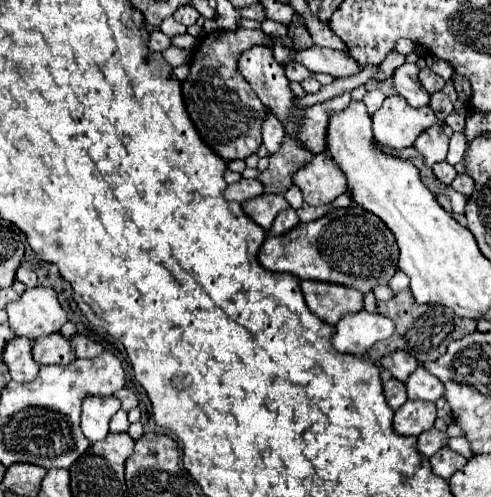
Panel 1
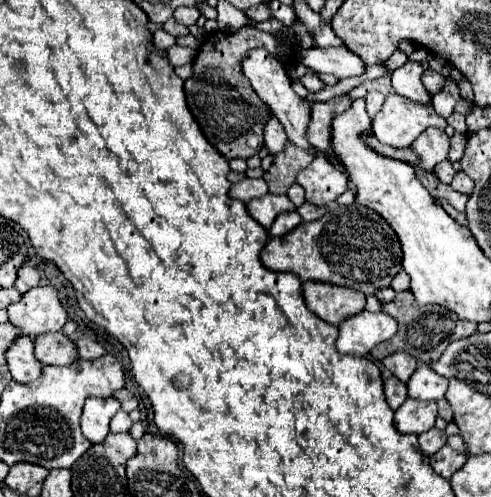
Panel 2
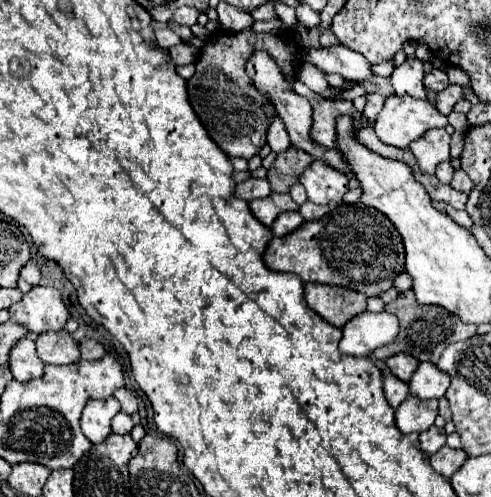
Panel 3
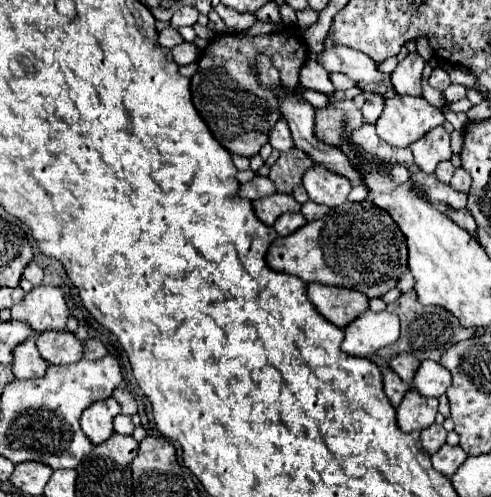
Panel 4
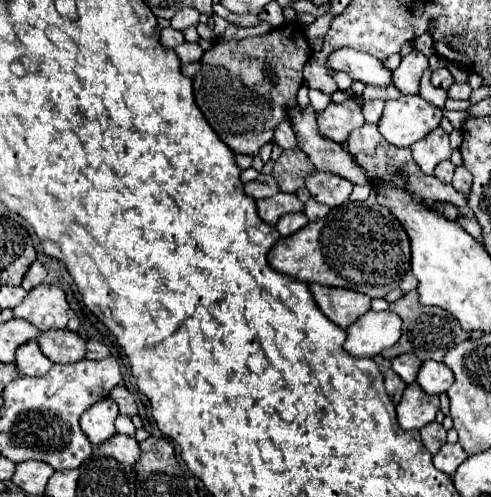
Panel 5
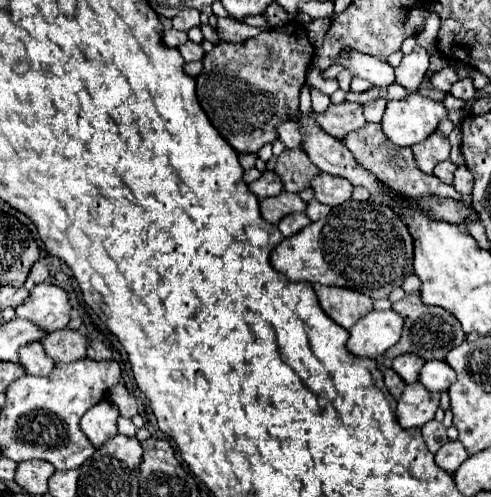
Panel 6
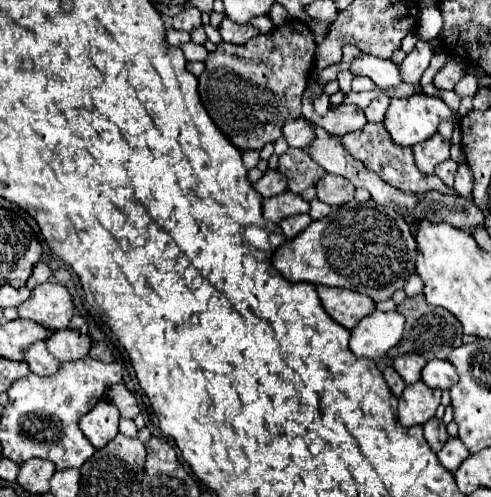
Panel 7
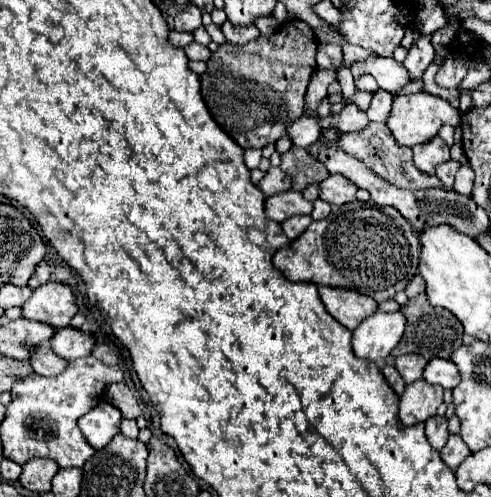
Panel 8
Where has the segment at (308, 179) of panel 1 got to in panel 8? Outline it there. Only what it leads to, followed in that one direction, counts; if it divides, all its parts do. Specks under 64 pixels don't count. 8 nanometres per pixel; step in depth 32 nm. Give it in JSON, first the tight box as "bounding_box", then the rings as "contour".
{"bounding_box":[318,174,358,206],"contour":[[[330,174],[326,180],[322,180],[318,184],[318,188],[320,188],[320,200],[334,204],[334,206],[352,202],[356,198],[356,190],[358,190],[348,178],[344,178],[340,174]]]}

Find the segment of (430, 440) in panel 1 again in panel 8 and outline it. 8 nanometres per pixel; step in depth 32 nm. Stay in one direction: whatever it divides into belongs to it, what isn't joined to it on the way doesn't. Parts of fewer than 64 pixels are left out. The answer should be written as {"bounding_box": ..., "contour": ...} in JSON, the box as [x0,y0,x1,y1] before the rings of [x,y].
{"bounding_box":[426,416,448,450],"contour":[[[440,416],[426,420],[426,438],[434,450],[442,450],[448,440],[448,422]]]}

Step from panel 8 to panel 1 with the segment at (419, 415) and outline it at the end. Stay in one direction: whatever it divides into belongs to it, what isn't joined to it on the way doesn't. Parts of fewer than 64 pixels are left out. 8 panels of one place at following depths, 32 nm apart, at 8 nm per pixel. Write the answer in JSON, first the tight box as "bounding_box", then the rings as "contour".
{"bounding_box":[394,400,436,436],"contour":[[[408,400],[396,414],[394,414],[394,432],[400,436],[420,436],[422,432],[430,430],[436,420],[436,406],[434,402],[418,402]]]}

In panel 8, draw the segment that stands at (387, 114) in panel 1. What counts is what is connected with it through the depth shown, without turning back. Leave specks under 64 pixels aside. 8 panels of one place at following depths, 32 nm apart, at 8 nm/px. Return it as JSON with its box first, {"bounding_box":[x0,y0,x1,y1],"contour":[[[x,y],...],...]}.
{"bounding_box":[386,92,460,146],"contour":[[[418,92],[412,96],[396,96],[392,100],[392,112],[388,116],[386,126],[390,128],[394,140],[400,146],[416,146],[416,144],[424,144],[428,140],[432,140],[432,136],[438,134],[442,124],[452,124],[458,126],[460,124],[460,112],[456,108],[452,108],[446,100],[426,94],[426,92]]]}

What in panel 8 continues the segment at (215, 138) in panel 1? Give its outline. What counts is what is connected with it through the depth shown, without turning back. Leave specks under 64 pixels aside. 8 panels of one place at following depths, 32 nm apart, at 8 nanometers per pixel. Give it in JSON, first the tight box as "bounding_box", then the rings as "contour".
{"bounding_box":[200,20,316,148],"contour":[[[288,20],[272,36],[258,36],[244,46],[234,46],[228,42],[220,44],[220,48],[210,56],[206,64],[208,70],[200,76],[200,92],[216,124],[240,148],[264,148],[266,144],[276,142],[286,134],[286,122],[290,124],[304,114],[306,88],[312,72],[316,70],[316,38],[306,22],[296,20],[294,28],[294,22]]]}

